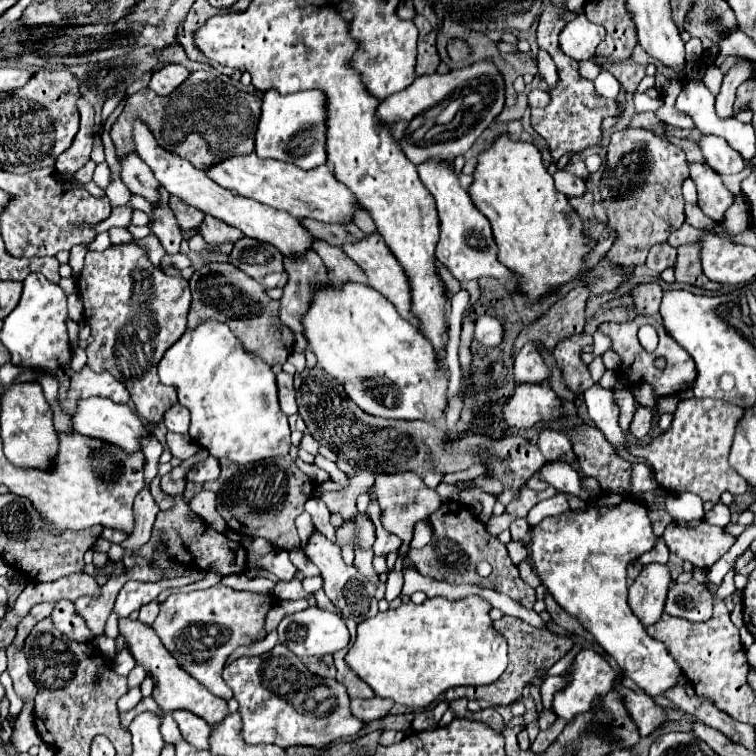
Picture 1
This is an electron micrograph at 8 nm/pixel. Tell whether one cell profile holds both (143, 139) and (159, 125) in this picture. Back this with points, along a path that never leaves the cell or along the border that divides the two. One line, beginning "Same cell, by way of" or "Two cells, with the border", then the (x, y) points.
Two cells, with the border (135, 152), (131, 140), (131, 126), (137, 118), (140, 118), (150, 127), (150, 131), (154, 134), (156, 141), (162, 147), (181, 155), (183, 158)

